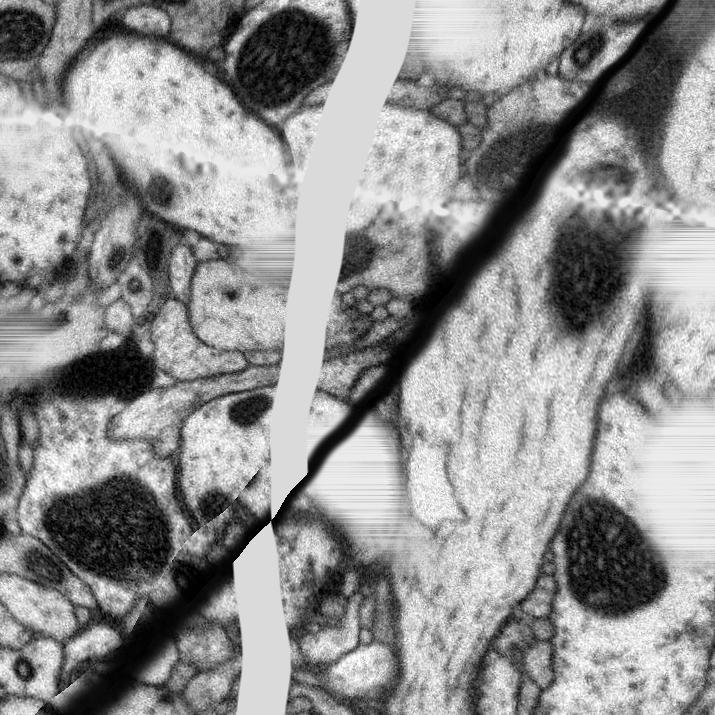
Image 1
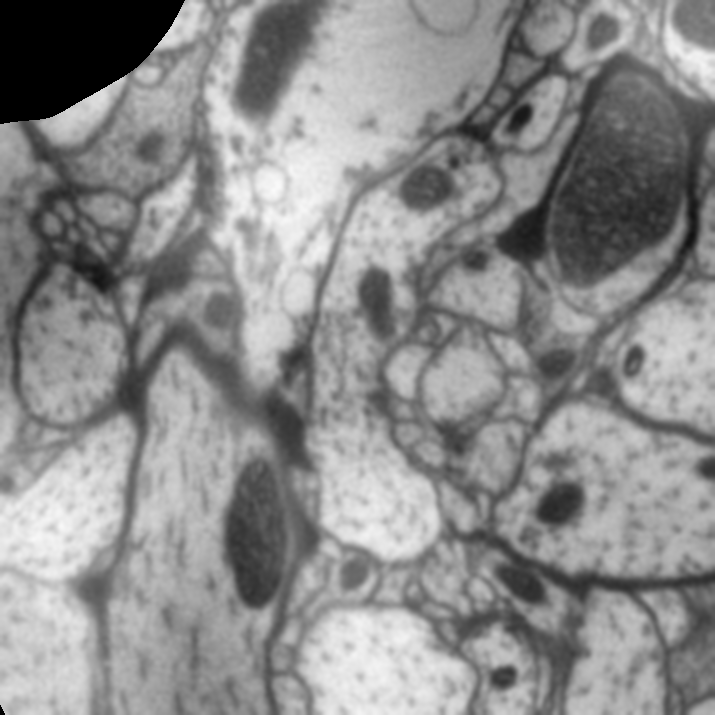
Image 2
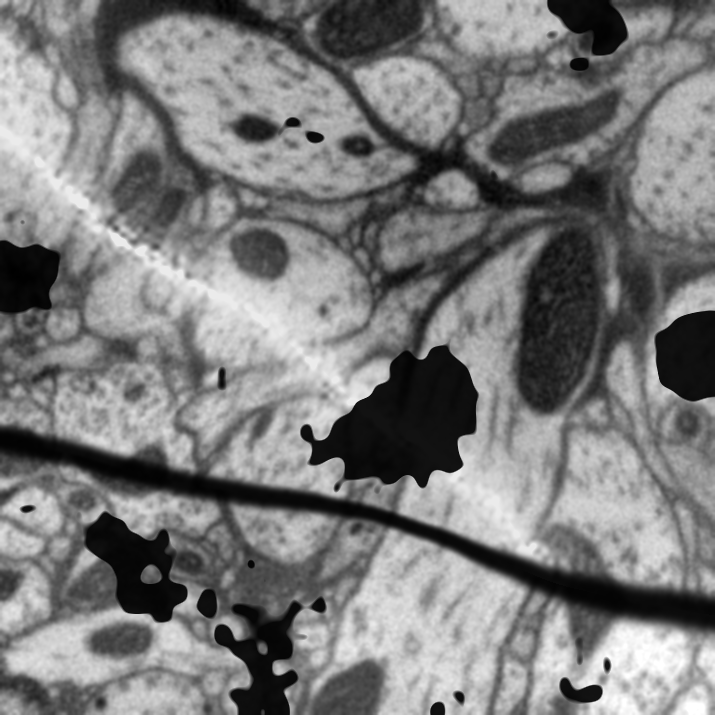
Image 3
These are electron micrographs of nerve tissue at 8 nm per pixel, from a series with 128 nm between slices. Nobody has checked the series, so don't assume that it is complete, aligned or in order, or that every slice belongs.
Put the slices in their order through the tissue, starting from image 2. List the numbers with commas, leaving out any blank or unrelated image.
2, 1, 3

